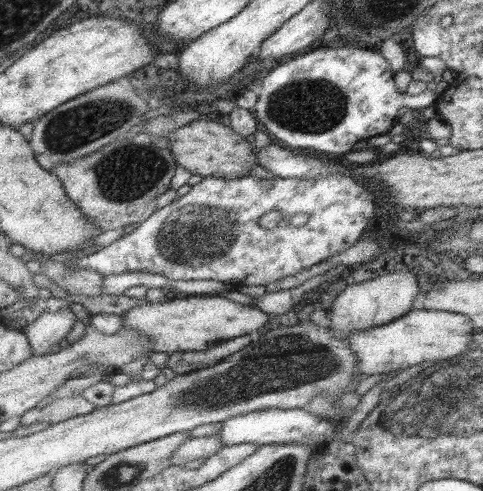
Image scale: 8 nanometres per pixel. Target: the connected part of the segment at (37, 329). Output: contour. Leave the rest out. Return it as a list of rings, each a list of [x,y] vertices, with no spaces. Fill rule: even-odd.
[[[69,307],[51,313],[43,311],[23,331],[31,348],[30,356],[49,352],[51,346],[64,339],[76,320]]]

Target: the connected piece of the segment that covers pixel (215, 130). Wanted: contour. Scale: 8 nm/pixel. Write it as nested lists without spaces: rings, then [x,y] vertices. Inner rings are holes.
[[[207,116],[175,128],[166,139],[169,141],[167,149],[172,152],[176,163],[187,169],[191,175],[231,179],[249,175],[252,166],[258,164],[256,149],[252,143],[219,120],[214,121]]]

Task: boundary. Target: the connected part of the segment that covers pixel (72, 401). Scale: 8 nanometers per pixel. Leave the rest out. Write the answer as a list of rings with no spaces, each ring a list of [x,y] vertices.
[[[81,394],[63,397],[51,401],[49,405],[41,409],[30,408],[20,416],[18,426],[29,426],[35,422],[48,422],[49,424],[61,422],[74,416],[87,414],[93,409],[93,405],[83,399]]]

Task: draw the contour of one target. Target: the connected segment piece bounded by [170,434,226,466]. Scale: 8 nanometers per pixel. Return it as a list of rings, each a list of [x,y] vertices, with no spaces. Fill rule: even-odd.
[[[215,434],[201,437],[191,437],[170,454],[171,465],[183,466],[195,458],[209,458],[226,444]]]

